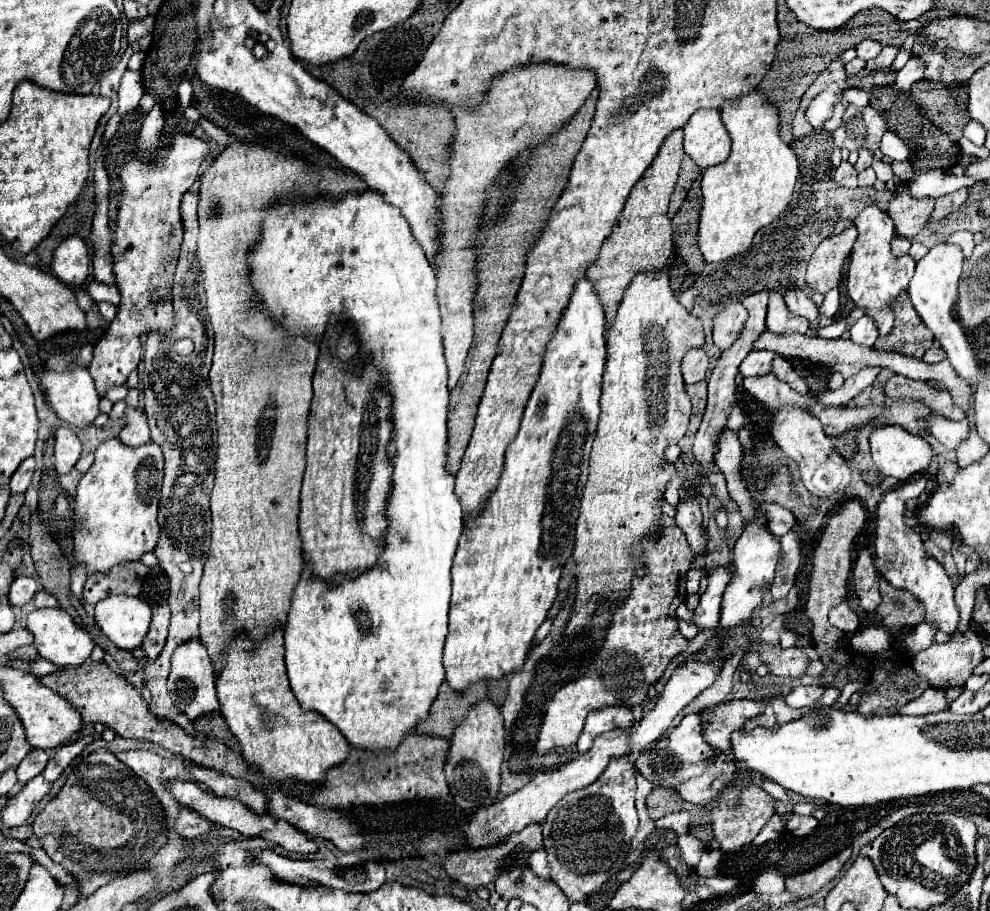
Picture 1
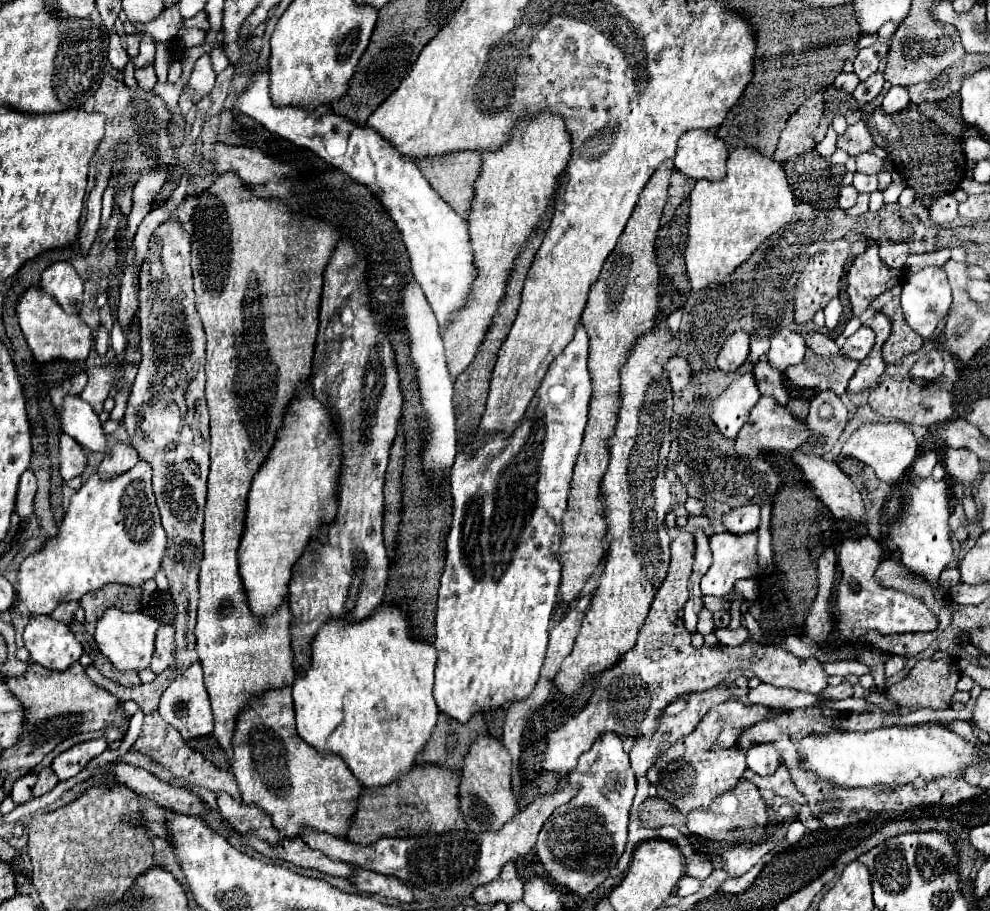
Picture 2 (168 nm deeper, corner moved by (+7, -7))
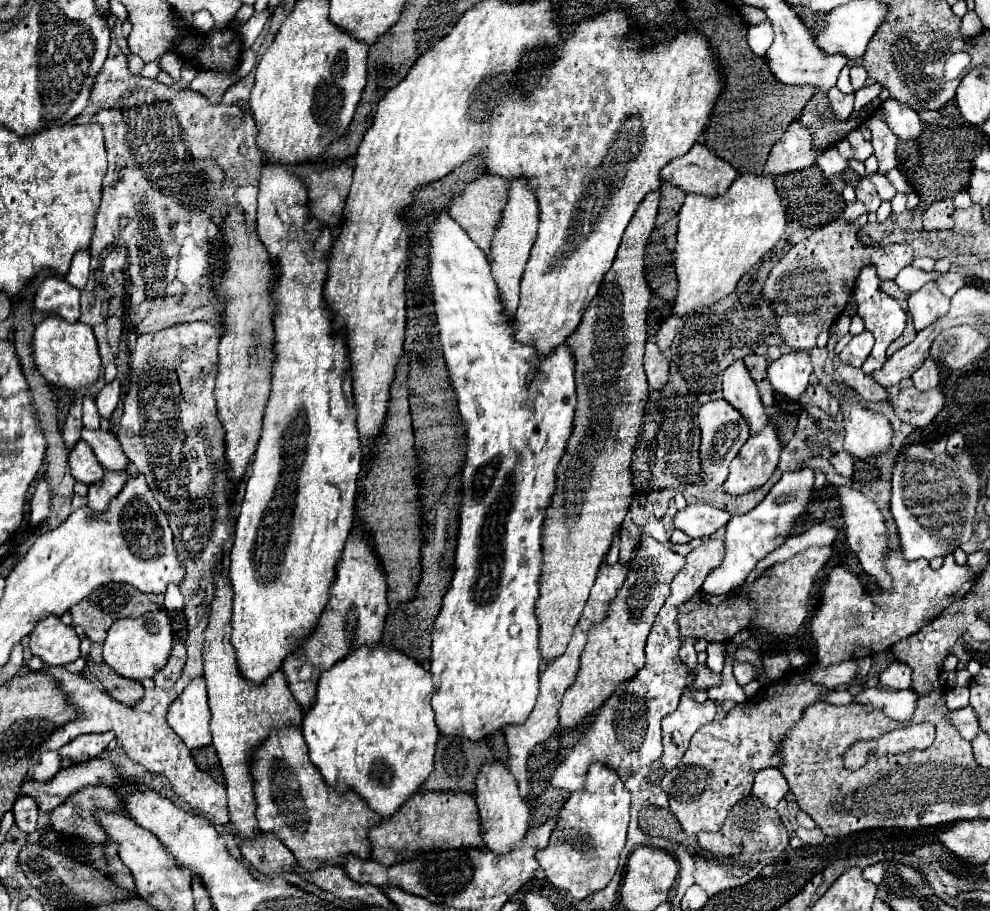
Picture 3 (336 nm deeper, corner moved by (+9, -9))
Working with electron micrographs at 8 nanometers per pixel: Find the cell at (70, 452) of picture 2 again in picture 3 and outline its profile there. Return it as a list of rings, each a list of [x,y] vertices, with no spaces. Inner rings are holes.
[[[80,440],[72,450],[70,450],[70,456],[68,456],[68,466],[70,466],[70,474],[84,482],[84,484],[94,484],[100,480],[100,476],[104,476],[104,468],[98,464],[96,456],[92,454],[90,446]]]

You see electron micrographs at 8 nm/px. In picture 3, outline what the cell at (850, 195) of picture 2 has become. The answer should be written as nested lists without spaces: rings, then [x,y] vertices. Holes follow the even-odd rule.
[[[848,202],[846,204],[846,208],[844,208],[844,218],[848,218],[848,220],[854,220],[854,218],[858,218],[860,214],[864,214],[866,212],[866,208],[864,208],[864,204],[862,202]]]

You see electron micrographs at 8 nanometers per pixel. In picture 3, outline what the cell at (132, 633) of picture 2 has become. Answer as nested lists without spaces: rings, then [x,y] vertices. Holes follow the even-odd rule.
[[[162,610],[138,618],[116,620],[116,624],[112,624],[112,628],[106,634],[102,658],[116,674],[124,678],[142,680],[142,678],[152,678],[156,670],[160,670],[166,664],[170,648],[172,648],[172,626],[170,618]]]

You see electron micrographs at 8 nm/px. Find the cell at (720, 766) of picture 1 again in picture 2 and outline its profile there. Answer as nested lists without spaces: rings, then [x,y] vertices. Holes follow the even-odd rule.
[[[742,780],[738,784],[738,790],[730,790],[730,794],[722,794],[714,800],[714,806],[710,810],[694,814],[688,814],[688,830],[696,836],[714,840],[714,842],[726,842],[726,844],[760,844],[766,840],[766,826],[768,826],[768,804],[762,798],[760,790],[748,782]]]

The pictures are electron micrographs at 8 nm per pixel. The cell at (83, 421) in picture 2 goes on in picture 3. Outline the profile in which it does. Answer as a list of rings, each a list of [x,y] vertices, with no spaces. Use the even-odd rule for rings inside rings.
[[[82,426],[82,440],[92,448],[92,452],[98,456],[98,462],[102,468],[108,470],[126,470],[128,458],[120,448],[120,442],[112,432],[106,430],[90,430]]]

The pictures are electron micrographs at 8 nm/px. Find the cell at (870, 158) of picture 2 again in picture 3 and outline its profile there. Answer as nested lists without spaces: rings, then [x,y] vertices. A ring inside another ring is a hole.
[[[876,116],[868,118],[864,126],[872,133],[870,142],[874,146],[874,156],[878,158],[878,174],[890,172],[892,168],[896,168],[896,140],[898,138]]]

